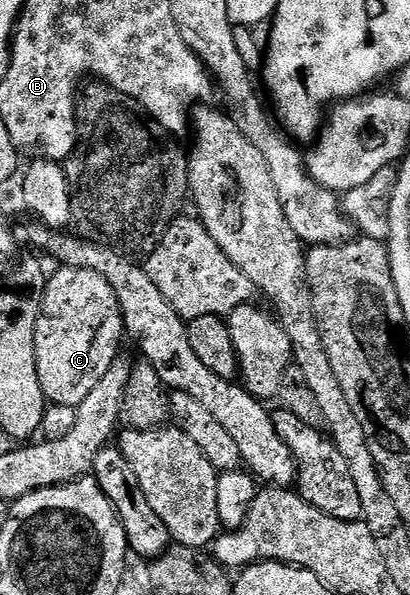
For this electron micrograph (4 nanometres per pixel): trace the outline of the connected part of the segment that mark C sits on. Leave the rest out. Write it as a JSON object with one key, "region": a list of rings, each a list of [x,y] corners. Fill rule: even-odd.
{"region":[[[61,266],[54,274],[48,275],[45,289],[41,295],[41,315],[37,318],[35,332],[35,364],[39,372],[39,384],[45,393],[46,403],[76,408],[87,400],[95,389],[95,384],[107,376],[107,368],[118,361],[121,350],[121,337],[126,337],[125,315],[121,312],[121,302],[117,294],[99,276],[87,268]]]}

